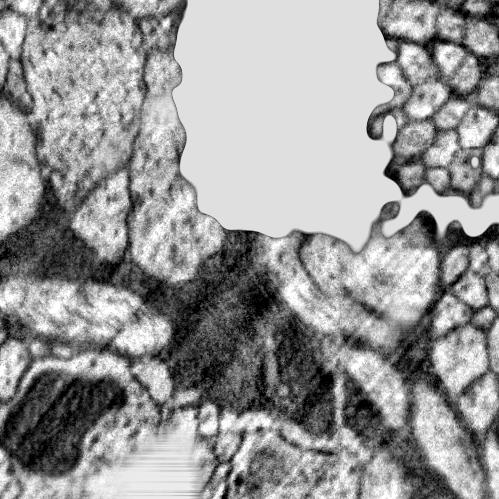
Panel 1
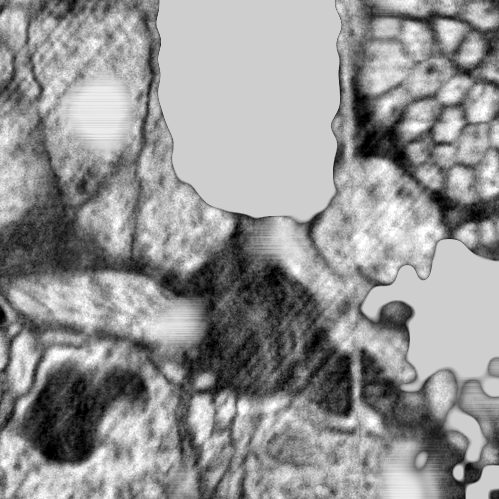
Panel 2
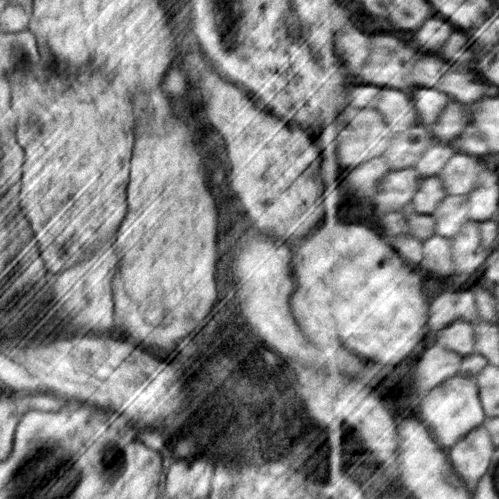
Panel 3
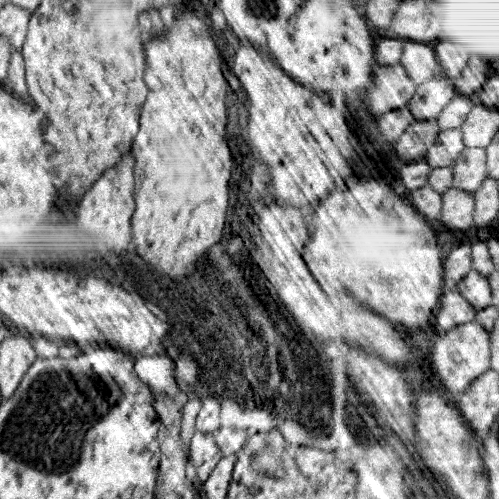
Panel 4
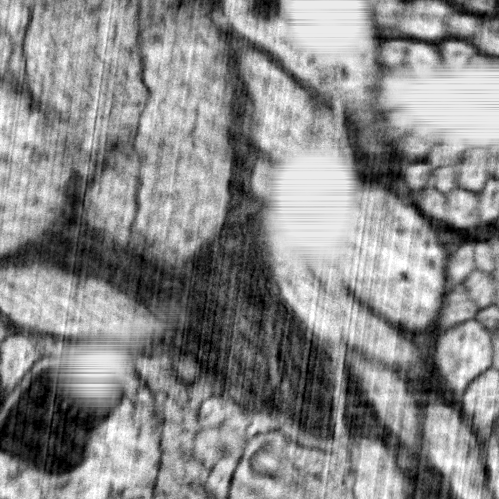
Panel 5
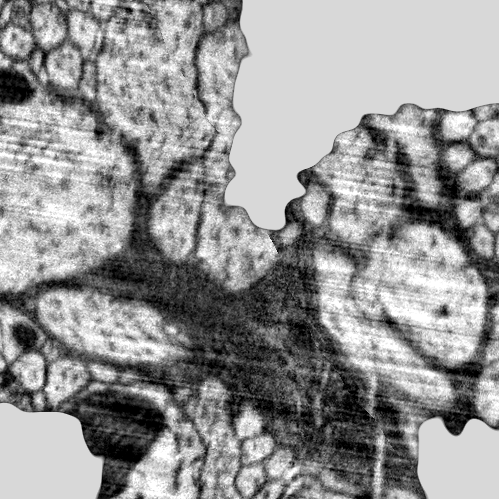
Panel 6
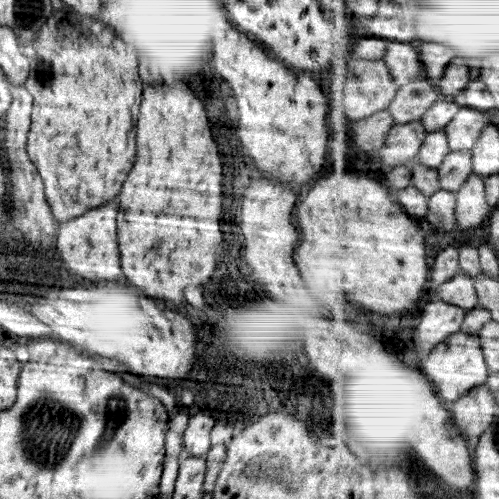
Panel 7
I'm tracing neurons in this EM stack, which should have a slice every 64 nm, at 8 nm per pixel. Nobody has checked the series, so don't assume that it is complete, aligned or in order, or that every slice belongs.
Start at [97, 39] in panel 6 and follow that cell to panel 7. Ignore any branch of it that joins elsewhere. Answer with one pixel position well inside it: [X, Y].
[2, 46]

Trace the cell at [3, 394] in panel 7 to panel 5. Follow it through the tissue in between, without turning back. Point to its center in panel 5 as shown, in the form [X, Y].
[18, 354]

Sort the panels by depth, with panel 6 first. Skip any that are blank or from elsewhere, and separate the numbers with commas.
6, 5, 4, 1, 2, 3, 7

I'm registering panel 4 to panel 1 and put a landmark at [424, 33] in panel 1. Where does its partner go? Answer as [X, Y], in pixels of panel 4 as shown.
[424, 33]

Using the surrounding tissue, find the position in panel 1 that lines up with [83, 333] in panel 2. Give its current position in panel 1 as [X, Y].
[67, 345]

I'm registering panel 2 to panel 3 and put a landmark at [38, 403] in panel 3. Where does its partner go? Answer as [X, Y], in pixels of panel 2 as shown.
[59, 338]

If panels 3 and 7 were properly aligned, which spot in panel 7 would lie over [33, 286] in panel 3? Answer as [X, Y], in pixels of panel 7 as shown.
[40, 232]

